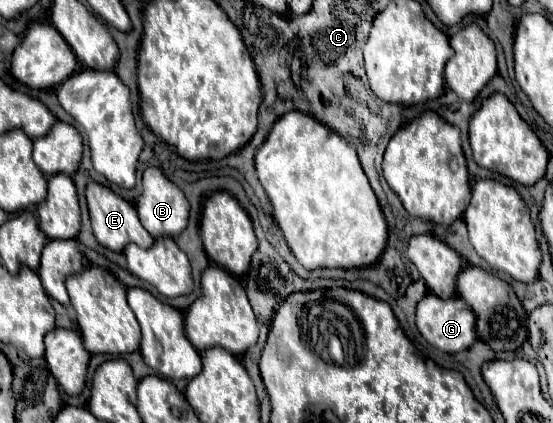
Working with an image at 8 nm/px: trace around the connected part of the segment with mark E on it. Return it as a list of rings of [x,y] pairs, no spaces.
[[[89,182],[87,190],[85,190],[85,200],[87,200],[87,208],[89,208],[89,218],[91,218],[93,234],[95,234],[97,242],[101,246],[107,246],[107,248],[111,248],[115,252],[121,252],[129,242],[135,242],[141,248],[149,248],[153,244],[151,234],[139,222],[137,210],[127,200],[123,200],[121,196],[117,196],[109,188],[105,188],[103,184]]]

